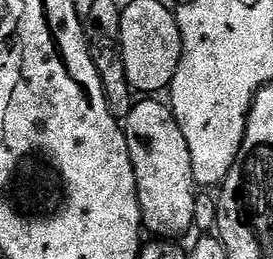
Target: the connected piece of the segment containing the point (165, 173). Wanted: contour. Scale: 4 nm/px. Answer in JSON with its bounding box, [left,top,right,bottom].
[124,100,196,240]

